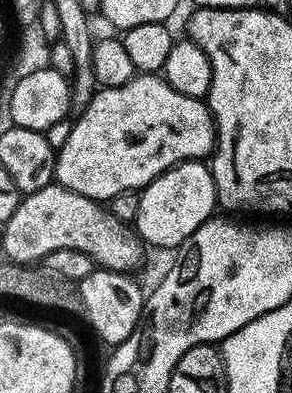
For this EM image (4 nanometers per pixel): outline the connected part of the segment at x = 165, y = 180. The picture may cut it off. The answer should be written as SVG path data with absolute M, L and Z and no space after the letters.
M200 160L183 162L162 172L162 176L158 176L139 191L139 195L140 203L134 229L149 247L180 247L202 223L213 217L218 206L211 169Z

